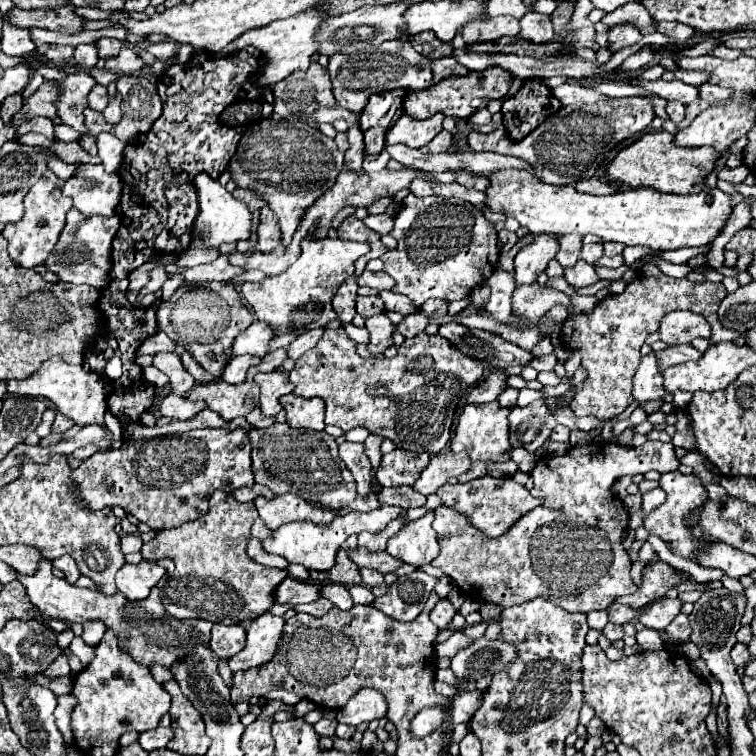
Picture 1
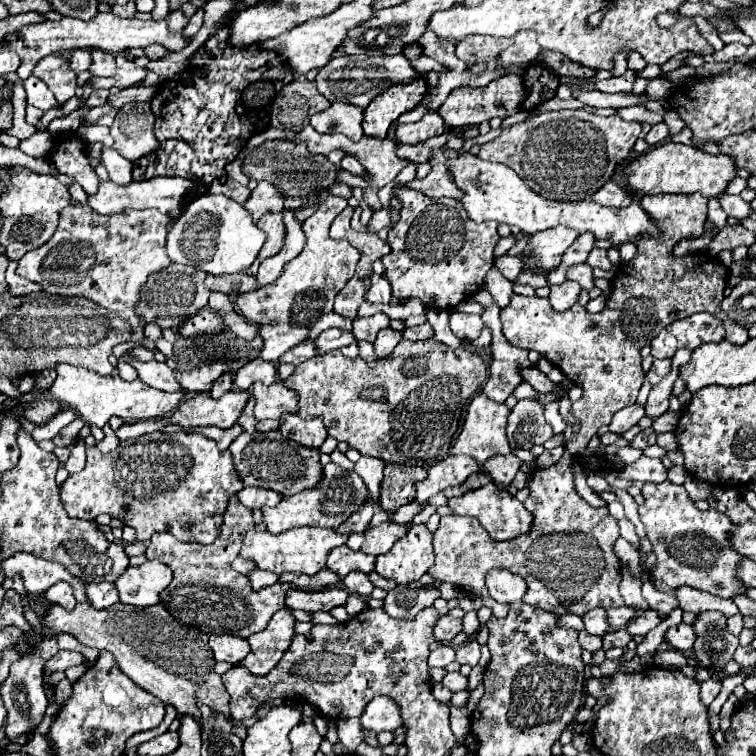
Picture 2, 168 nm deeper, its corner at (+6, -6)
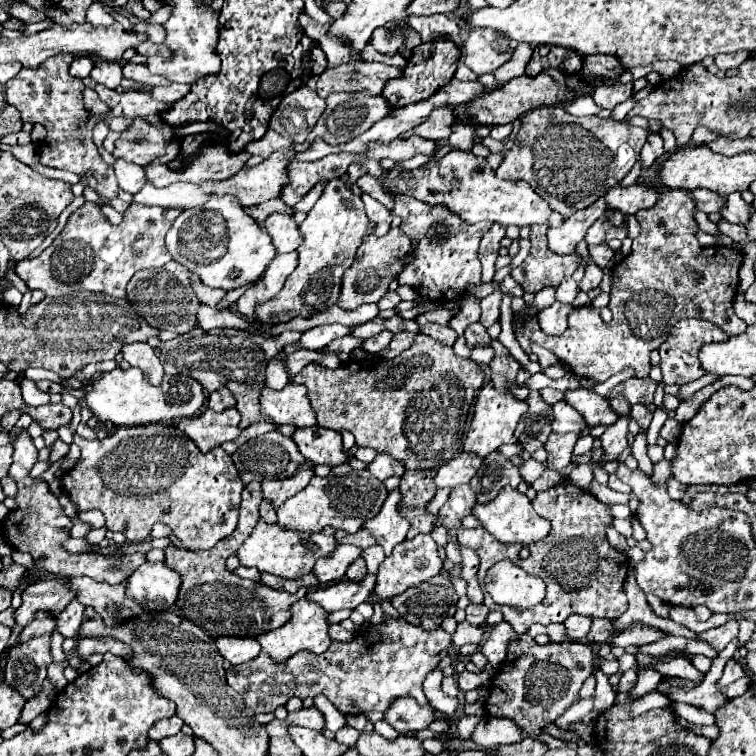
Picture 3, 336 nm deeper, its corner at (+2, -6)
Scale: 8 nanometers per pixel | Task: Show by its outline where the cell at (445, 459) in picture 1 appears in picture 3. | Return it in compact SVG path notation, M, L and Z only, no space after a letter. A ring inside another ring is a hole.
M461 452L459 456L455 456L453 460L449 460L447 464L443 464L433 482L437 488L457 488L461 484L469 484L469 480L475 476L475 472L481 466L481 458L479 456L471 456L467 452Z

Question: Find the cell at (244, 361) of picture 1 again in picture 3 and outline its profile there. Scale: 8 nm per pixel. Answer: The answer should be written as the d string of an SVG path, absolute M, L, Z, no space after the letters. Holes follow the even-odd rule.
M281 358L269 360L265 370L265 386L271 390L281 390L289 382L289 374L285 368L285 362Z

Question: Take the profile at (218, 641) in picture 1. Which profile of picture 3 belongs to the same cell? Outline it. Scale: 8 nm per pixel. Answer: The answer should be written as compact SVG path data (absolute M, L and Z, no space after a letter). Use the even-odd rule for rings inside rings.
M219 636L215 640L219 654L231 664L243 664L253 660L261 648L255 638L235 638L235 636Z

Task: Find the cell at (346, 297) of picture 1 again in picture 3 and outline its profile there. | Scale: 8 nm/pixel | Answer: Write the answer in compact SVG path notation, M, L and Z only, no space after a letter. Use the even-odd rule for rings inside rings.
M399 228L389 230L381 238L379 236L365 236L363 244L359 246L357 260L355 260L353 268L349 268L343 274L343 288L341 288L341 296L337 300L337 306L343 310L355 310L361 304L379 302L381 296L387 292L387 286L393 280L393 276L401 272L401 268L403 268L401 260L409 250L411 250L411 242Z

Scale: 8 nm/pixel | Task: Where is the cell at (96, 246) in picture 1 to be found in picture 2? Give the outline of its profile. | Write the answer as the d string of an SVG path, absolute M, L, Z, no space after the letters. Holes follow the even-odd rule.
M71 204L63 208L51 240L27 252L27 256L17 262L17 274L41 284L43 292L49 294L83 296L111 312L135 310L147 276L171 264L165 252L169 224L171 216L155 208L123 210L115 216L101 216L93 208Z

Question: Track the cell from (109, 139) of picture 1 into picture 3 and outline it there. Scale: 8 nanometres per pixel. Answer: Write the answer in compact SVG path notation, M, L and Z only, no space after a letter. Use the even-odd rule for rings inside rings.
M115 160L115 174L117 174L117 182L119 188L123 188L125 192L139 192L139 188L143 188L143 184L147 182L145 178L145 170L137 164L129 164L125 160Z

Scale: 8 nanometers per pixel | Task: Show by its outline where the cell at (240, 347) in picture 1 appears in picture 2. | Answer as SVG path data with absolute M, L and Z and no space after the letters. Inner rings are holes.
M291 324L261 326L261 336L265 342L265 348L259 358L277 362L287 350L291 350L307 340L309 328L307 326L291 326Z

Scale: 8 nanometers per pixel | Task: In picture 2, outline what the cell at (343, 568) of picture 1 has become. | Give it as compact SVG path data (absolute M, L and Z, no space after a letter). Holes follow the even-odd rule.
M323 568L321 572L313 574L313 576L307 576L307 574L293 574L293 572L287 572L287 574L281 574L279 578L279 584L281 582L289 582L293 584L295 588L301 588L301 590L321 590L325 586L335 586L339 584L339 576L329 572L327 568Z

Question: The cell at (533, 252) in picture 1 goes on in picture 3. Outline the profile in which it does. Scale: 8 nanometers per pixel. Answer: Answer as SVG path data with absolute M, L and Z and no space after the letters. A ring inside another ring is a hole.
M603 198L595 200L587 210L575 212L571 218L565 220L559 228L549 228L549 250L555 254L573 254L577 244L585 238L587 228L607 210L607 202Z

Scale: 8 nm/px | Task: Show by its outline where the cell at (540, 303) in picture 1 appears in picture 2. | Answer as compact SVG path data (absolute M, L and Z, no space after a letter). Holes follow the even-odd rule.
M699 192L655 194L639 200L651 220L659 224L659 236L643 236L643 240L635 240L637 256L631 262L617 266L607 306L599 314L589 314L581 304L575 304L569 312L559 314L545 298L527 298L517 294L513 294L511 304L501 310L503 334L511 344L539 352L573 384L583 386L583 396L573 404L573 416L581 422L581 430L565 444L565 450L571 456L583 456L597 430L607 426L617 410L635 402L645 376L639 352L671 322L697 312L709 312L725 322L725 338L729 342L743 344L749 338L747 328L731 324L731 320L727 320L727 316L719 310L719 304L725 298L723 292L729 280L729 268L709 252L685 254L683 258L673 256L675 244L703 234L707 200L709 198L699 196Z

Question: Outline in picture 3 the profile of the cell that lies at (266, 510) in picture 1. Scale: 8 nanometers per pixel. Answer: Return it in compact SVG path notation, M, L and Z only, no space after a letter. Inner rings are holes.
M339 464L331 468L329 476L313 476L305 490L291 496L279 510L277 522L281 528L297 530L297 532L319 532L325 526L333 526L335 530L357 532L371 516L379 514L383 500L387 498L387 490L381 480L371 476L365 470L355 470L347 464Z

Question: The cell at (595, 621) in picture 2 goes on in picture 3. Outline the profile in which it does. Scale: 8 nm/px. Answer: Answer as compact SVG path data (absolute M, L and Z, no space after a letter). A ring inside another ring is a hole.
M573 614L565 620L565 626L567 626L567 634L571 640L585 640L591 630L591 618Z

